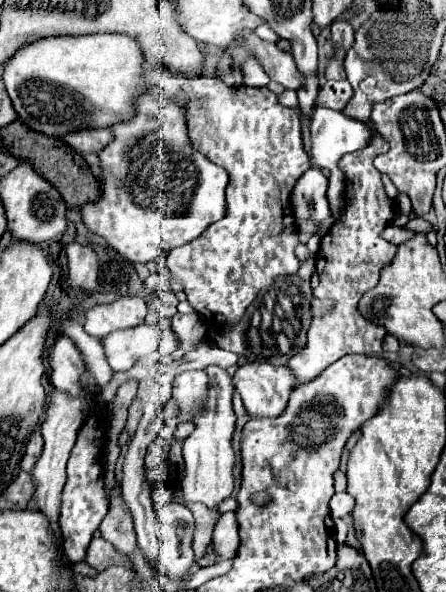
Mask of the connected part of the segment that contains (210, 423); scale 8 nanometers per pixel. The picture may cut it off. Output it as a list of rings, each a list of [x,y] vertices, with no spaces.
[[[207,367],[205,371],[209,375],[207,401],[203,405],[203,413],[191,419],[195,429],[183,441],[185,479],[181,485],[185,493],[183,505],[191,501],[199,501],[205,503],[209,509],[217,511],[219,501],[223,501],[233,493],[233,461],[235,461],[235,451],[231,447],[231,437],[235,431],[235,413],[231,405],[233,383],[231,383],[231,375],[223,367]]]

